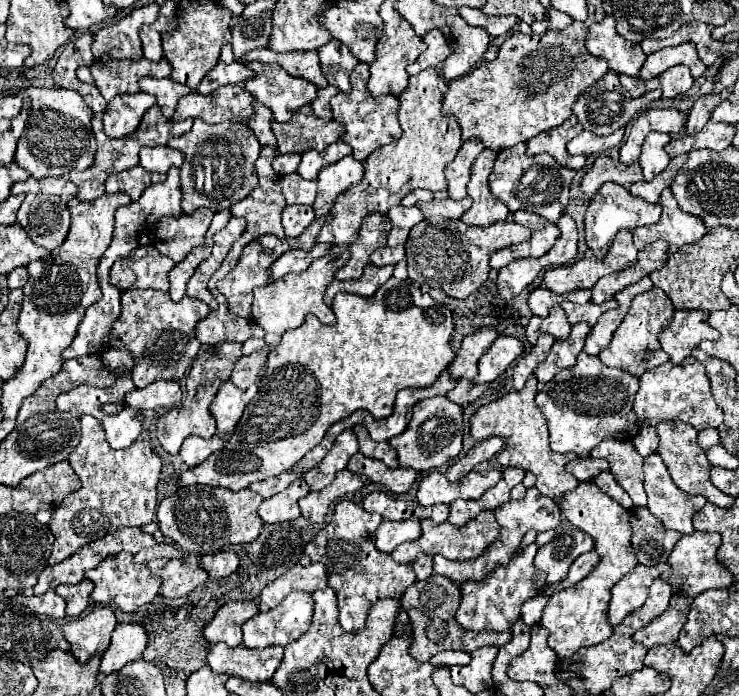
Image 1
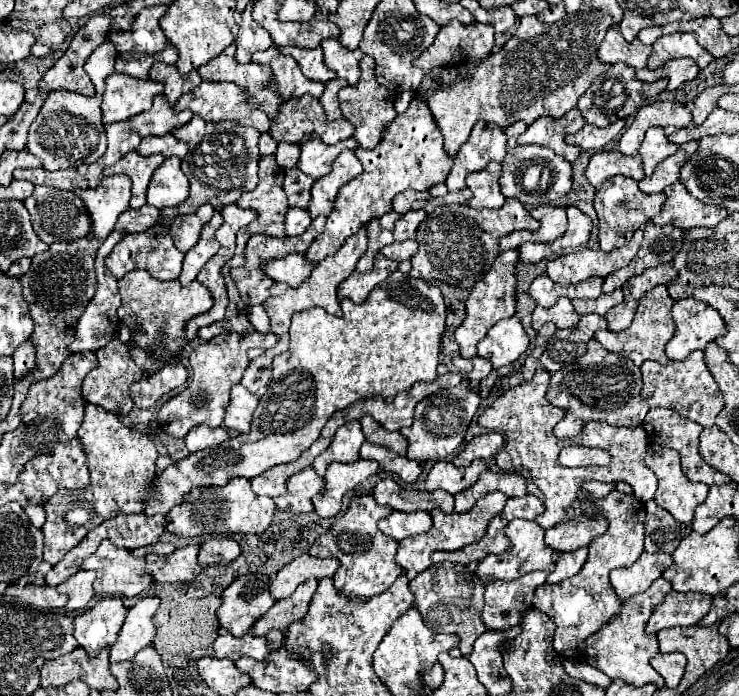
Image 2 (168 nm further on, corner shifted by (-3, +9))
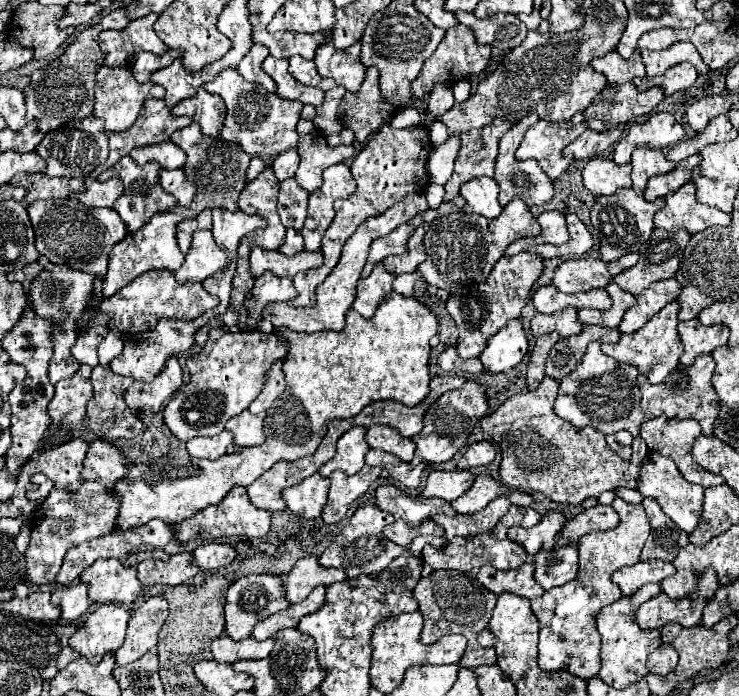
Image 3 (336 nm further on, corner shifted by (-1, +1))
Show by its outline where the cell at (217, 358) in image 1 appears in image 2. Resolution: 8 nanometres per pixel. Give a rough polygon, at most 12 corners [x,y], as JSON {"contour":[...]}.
{"contour":[[221,333],[189,355],[193,377],[163,403],[159,425],[185,437],[221,427],[249,347],[273,333]]}

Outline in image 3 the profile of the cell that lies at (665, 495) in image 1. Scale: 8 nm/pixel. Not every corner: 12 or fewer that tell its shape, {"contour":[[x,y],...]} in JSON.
{"contour":[[649,453],[637,489],[691,533],[703,487],[685,481],[669,457]]}

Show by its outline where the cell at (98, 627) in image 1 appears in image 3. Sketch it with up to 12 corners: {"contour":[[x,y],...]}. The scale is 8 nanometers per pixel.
{"contour":[[97,607],[69,647],[97,665],[125,641],[131,611]]}

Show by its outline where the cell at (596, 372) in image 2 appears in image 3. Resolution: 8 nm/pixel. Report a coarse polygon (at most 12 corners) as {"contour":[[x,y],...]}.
{"contour":[[593,341],[559,387],[575,429],[639,433],[637,369]]}

